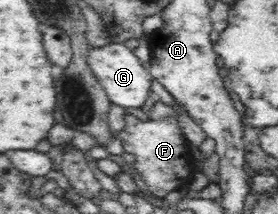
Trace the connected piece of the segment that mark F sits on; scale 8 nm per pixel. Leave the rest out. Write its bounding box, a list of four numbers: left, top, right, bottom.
[119,101,197,198]

